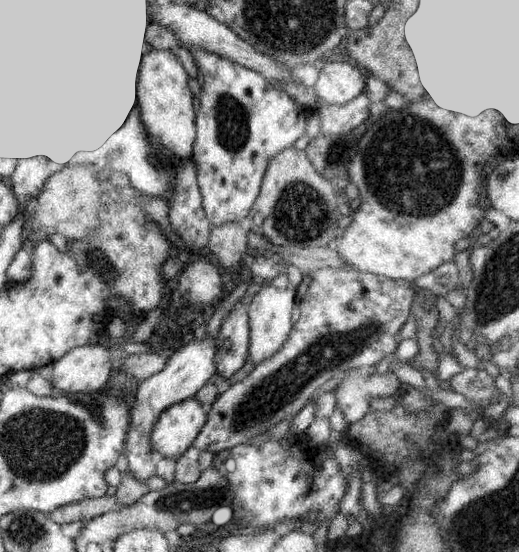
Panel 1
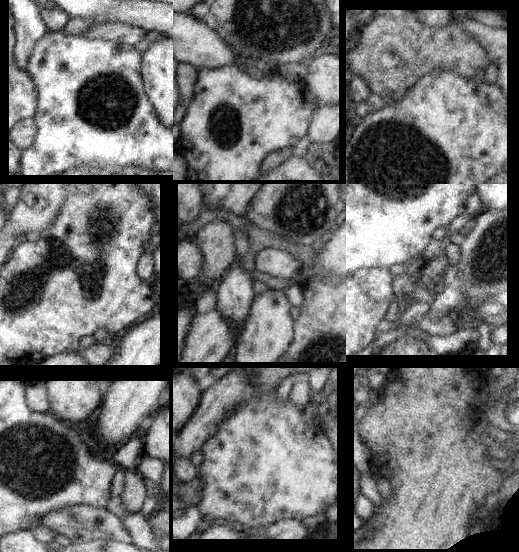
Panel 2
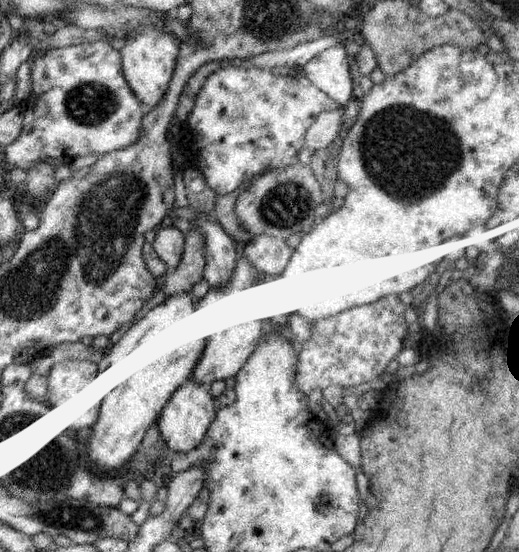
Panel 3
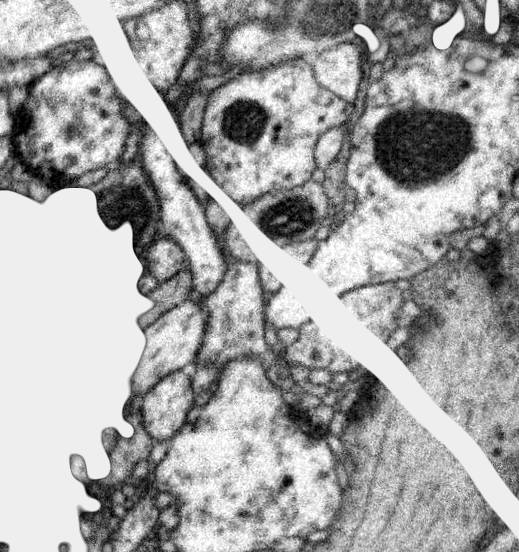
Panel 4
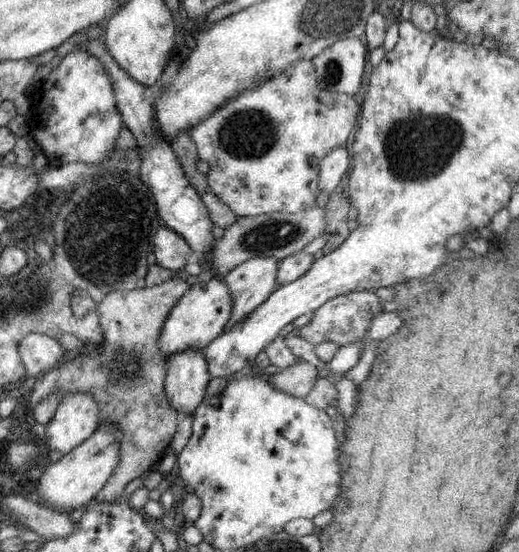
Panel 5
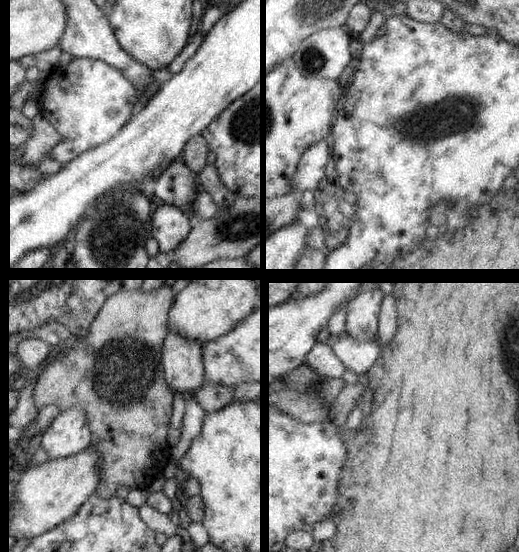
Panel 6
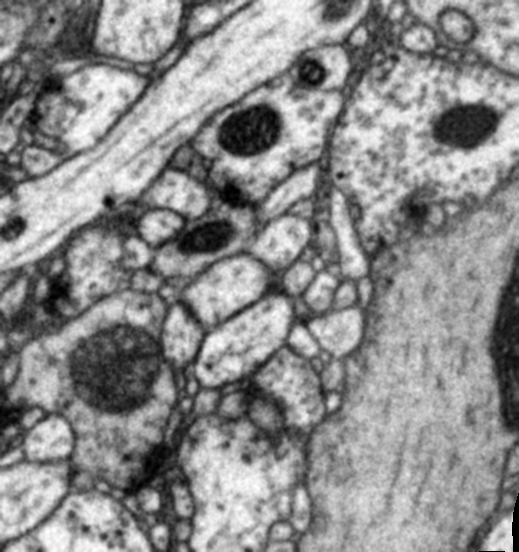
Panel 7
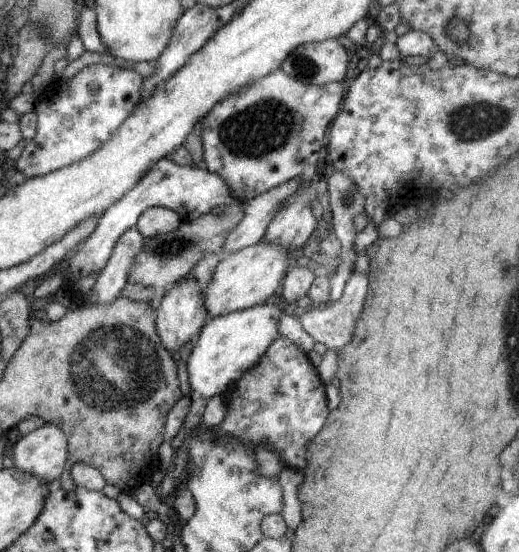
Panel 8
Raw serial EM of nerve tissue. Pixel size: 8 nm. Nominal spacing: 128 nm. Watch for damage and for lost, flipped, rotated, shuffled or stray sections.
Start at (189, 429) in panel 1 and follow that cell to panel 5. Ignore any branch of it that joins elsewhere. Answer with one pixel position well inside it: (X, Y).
(187, 379)

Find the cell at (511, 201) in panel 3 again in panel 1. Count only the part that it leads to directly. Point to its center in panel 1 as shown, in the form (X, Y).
(518, 187)

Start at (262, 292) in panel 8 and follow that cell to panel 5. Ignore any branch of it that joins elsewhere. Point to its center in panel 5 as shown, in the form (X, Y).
(203, 313)

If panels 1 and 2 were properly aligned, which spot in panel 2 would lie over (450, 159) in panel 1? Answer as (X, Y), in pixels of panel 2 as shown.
(432, 171)

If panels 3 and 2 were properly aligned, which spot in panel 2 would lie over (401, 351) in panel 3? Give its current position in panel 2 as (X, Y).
(382, 325)

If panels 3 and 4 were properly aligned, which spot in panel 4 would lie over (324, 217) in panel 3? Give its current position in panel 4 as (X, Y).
(338, 223)

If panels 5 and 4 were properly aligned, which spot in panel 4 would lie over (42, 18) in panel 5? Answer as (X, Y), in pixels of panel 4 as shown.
(27, 30)

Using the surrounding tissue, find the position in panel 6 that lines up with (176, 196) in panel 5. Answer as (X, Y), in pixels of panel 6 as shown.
(185, 185)

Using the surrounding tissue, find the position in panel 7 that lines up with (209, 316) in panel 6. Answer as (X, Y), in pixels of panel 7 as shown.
(211, 311)

